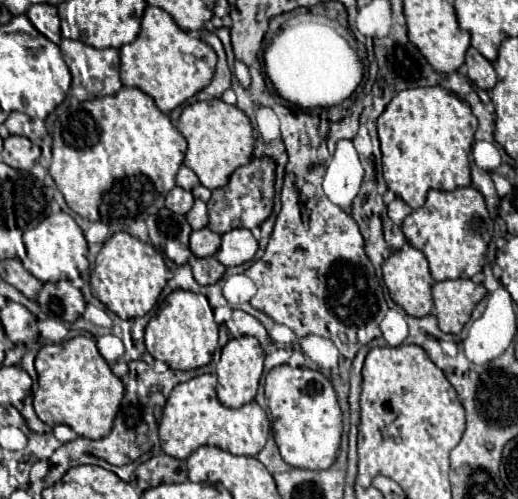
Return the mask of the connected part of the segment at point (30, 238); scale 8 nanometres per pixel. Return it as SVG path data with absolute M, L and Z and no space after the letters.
M65 212L51 214L41 224L37 224L33 230L27 230L23 234L23 244L27 250L27 258L35 264L35 268L31 266L27 270L41 282L71 280L89 270L85 236L81 232L81 228L77 226L77 222Z

